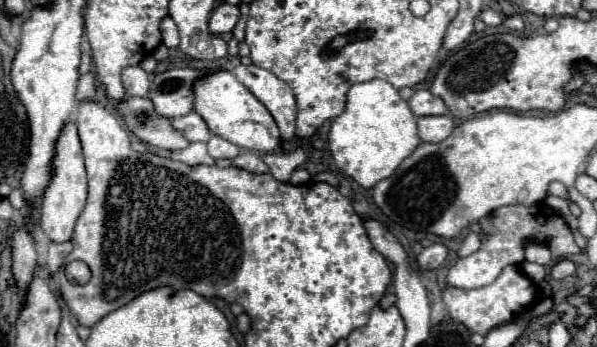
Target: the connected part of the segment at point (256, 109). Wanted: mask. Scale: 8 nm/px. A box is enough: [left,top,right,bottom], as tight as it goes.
[192,70,280,154]

